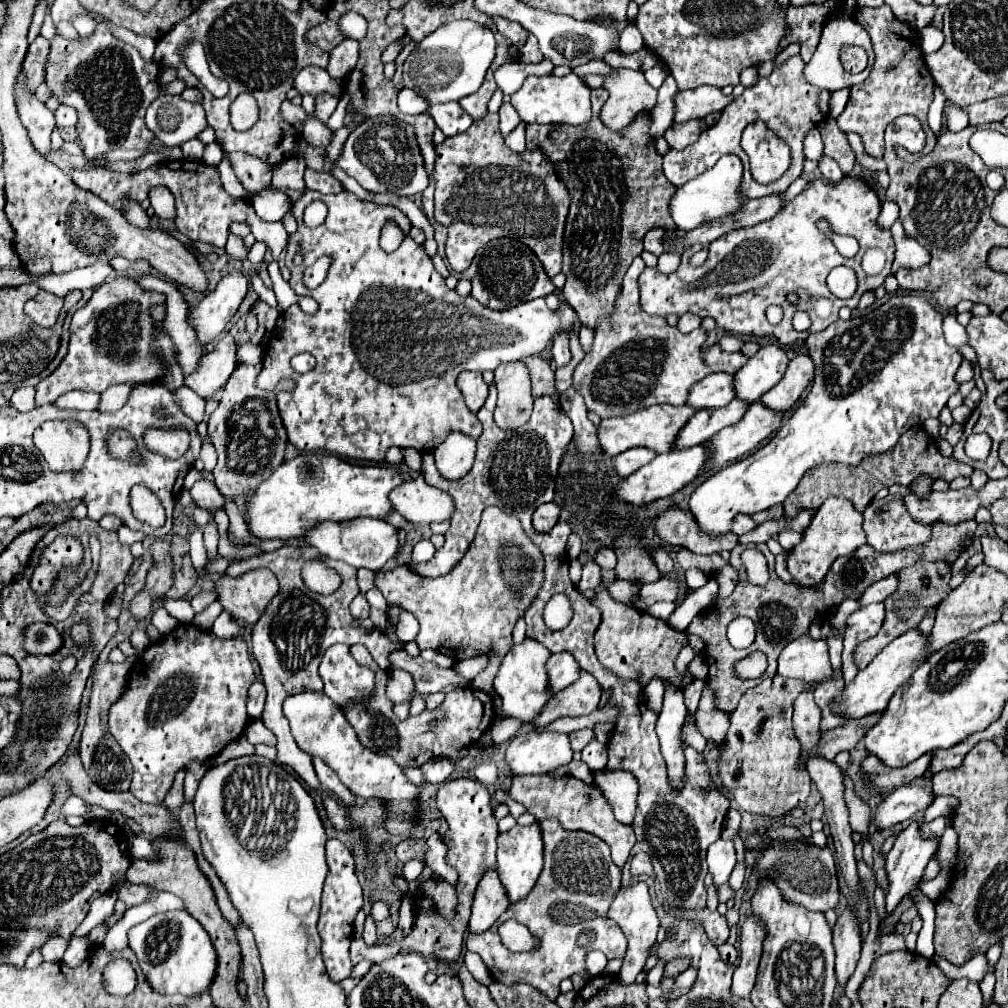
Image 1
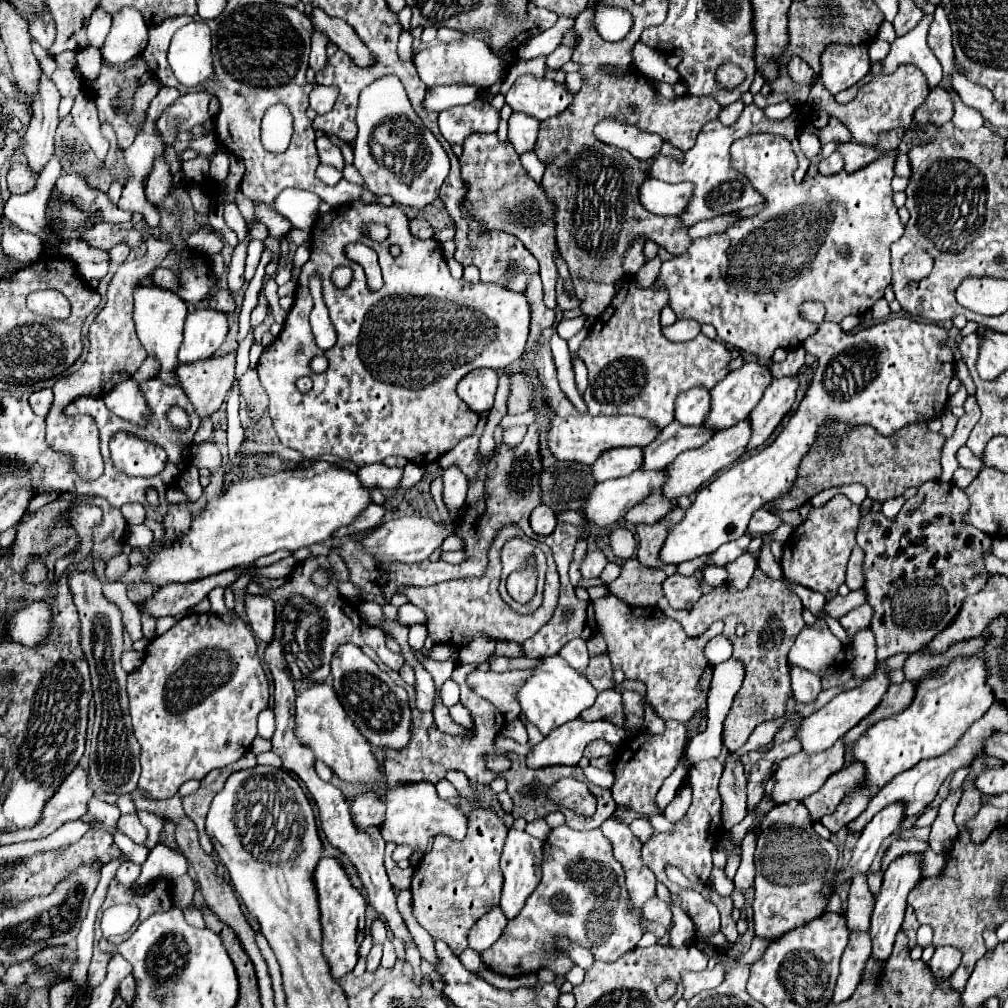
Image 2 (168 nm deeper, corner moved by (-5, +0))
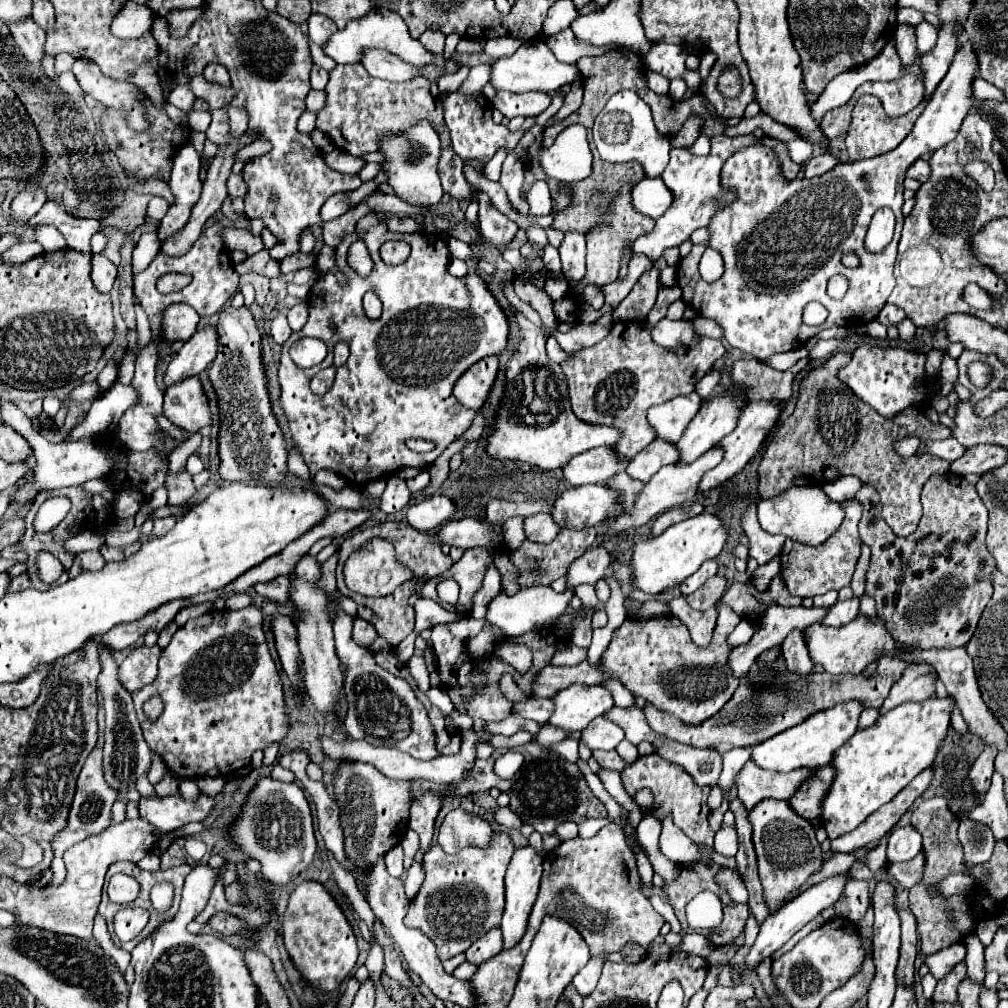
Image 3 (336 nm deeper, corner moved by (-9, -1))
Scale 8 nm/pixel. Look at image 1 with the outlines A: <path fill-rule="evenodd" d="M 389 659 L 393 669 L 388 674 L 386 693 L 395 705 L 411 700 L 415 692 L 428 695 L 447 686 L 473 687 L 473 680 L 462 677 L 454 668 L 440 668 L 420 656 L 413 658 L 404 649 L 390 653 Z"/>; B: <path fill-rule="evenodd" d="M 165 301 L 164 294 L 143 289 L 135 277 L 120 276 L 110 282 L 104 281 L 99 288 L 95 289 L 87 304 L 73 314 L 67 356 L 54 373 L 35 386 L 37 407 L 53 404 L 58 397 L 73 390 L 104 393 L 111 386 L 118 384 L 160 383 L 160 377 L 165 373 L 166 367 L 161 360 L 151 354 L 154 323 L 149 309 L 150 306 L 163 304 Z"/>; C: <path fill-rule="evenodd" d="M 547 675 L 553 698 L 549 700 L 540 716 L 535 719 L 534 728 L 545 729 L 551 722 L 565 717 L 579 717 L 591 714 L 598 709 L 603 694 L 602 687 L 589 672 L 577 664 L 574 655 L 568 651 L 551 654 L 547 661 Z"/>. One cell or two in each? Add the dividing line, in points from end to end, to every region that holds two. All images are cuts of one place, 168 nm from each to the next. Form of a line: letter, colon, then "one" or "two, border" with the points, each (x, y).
A: two, border (393, 669), (398, 667), (406, 671), (413, 679), (416, 691)
B: one
C: two, border (583, 671), (575, 681), (554, 694)

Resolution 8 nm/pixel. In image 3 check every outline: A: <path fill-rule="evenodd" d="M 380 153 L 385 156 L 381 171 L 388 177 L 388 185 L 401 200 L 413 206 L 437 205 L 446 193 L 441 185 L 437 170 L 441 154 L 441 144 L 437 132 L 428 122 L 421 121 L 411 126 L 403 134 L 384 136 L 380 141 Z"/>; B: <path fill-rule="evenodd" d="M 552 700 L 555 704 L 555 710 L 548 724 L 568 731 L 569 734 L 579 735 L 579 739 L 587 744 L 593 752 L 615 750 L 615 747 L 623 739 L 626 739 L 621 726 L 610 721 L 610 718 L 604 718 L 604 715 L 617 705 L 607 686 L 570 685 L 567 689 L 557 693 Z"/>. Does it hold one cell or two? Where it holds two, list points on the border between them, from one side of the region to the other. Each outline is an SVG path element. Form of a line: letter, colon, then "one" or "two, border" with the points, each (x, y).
A: one
B: two, border (603, 717), (596, 717), (579, 735)

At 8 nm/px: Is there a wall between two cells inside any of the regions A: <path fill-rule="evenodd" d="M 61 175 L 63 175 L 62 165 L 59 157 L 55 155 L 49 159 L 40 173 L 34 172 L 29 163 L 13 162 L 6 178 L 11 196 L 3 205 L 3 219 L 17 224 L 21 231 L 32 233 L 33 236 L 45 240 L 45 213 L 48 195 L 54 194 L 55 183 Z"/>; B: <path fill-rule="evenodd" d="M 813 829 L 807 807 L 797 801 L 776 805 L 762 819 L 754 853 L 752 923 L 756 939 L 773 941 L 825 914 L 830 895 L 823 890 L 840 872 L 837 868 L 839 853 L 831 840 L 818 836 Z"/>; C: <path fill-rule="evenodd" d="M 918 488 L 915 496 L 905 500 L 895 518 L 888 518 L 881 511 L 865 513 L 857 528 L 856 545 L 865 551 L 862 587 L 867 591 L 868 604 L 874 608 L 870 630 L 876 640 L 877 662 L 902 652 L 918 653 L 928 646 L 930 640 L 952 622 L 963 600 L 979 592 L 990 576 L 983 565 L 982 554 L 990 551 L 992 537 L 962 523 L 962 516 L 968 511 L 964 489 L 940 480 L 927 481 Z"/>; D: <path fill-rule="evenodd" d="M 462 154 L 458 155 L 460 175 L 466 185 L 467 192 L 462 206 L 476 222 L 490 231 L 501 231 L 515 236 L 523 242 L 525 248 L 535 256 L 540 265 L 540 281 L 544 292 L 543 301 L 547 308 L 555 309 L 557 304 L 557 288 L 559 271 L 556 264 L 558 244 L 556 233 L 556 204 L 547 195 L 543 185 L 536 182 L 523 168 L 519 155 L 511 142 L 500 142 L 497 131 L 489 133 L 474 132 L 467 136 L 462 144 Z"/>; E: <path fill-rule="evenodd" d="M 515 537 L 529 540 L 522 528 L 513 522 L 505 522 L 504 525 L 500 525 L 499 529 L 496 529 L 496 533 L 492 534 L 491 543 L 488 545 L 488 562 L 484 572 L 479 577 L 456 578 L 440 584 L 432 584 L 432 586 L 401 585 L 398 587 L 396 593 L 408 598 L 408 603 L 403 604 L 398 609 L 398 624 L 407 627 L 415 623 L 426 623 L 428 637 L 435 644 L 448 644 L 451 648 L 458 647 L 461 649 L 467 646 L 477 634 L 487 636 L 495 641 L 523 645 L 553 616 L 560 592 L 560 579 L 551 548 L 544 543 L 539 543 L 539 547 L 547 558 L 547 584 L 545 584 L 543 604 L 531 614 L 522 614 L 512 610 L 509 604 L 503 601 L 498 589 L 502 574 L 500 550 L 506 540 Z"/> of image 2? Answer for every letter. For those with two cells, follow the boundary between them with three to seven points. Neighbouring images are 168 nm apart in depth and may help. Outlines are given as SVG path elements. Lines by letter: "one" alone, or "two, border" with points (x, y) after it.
A: two, border (40, 173), (37, 182), (30, 191), (11, 195)
B: one
C: one
D: one
E: two, border (408, 603), (416, 605), (424, 613), (426, 622)

